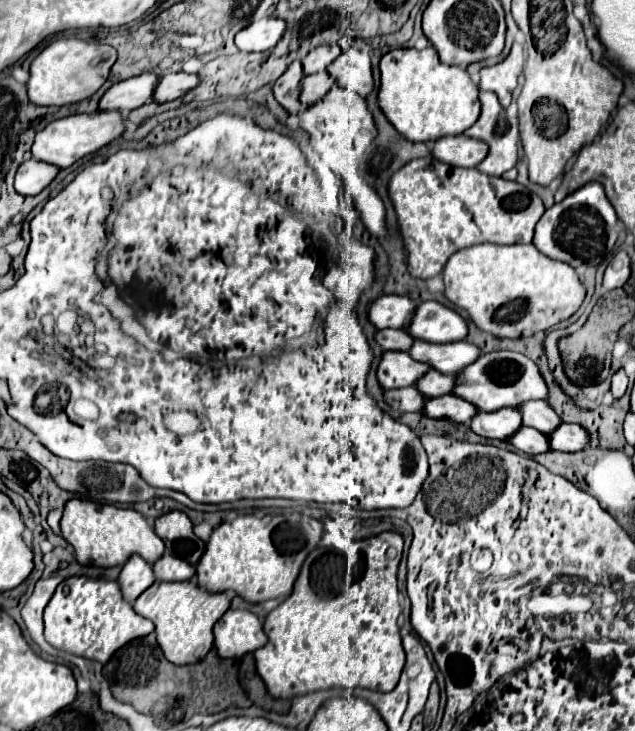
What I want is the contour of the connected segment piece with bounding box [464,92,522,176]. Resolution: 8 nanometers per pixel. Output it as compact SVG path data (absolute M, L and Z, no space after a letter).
M480 92L480 102L482 102L482 114L480 114L478 122L472 128L468 128L464 134L470 138L484 140L490 146L486 160L482 160L476 168L488 176L502 176L506 170L514 168L518 162L518 150L522 144L520 132L518 132L518 118L508 116L506 108L502 108L502 104L498 104L498 96L494 96L492 92Z

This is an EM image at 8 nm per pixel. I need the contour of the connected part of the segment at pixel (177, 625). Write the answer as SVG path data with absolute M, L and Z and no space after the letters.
M154 582L146 592L134 602L134 610L152 620L156 626L156 638L164 656L172 664L196 664L214 646L214 624L230 608L230 596L218 592L206 592L200 586L188 582Z

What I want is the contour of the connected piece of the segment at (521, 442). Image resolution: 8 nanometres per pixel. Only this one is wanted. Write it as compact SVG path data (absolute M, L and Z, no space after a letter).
M520 428L508 442L514 446L514 448L518 448L518 450L522 450L522 452L526 452L526 454L530 454L530 456L536 456L536 454L542 454L542 452L550 452L552 448L550 448L550 440L546 440L546 436L548 434L544 434L544 432L538 432L536 428Z

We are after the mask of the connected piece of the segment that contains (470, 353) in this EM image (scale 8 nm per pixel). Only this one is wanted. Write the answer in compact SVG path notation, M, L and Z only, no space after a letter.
M416 340L410 348L410 356L414 360L430 364L434 370L440 370L442 374L458 374L462 372L462 368L466 368L466 364L482 356L482 348L466 340L450 344L430 344L424 340Z

